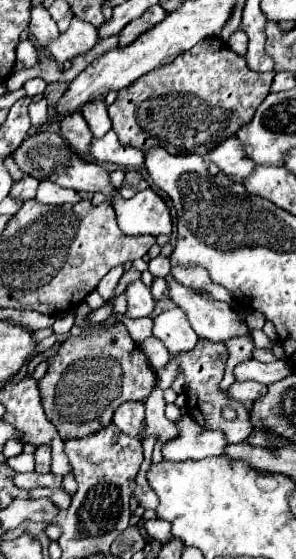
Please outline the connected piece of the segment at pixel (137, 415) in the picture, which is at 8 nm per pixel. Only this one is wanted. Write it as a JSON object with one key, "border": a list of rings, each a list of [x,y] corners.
{"border":[[[128,401],[120,405],[114,413],[114,425],[132,437],[140,435],[140,429],[144,427],[144,403],[142,401]]]}

